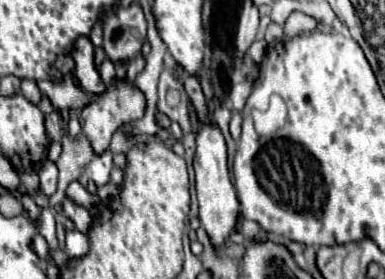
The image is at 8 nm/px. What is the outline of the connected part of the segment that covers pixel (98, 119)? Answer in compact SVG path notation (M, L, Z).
M115 79L111 81L103 93L93 95L95 101L91 101L89 105L85 105L85 109L81 109L81 125L83 125L83 133L89 137L89 143L93 145L93 153L101 155L109 149L109 141L111 135L125 123L133 123L137 119L141 119L147 111L147 101L145 95L141 93L141 89L137 89L133 85L133 81L129 79Z

